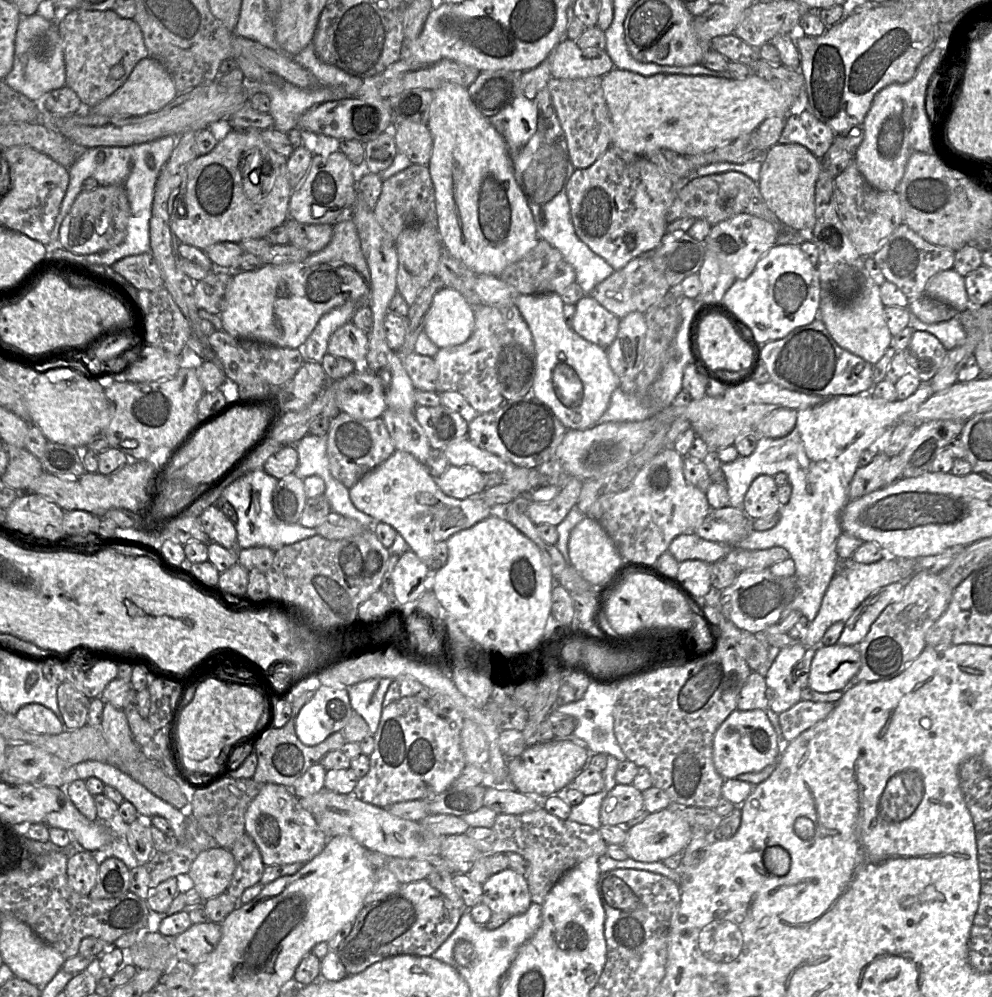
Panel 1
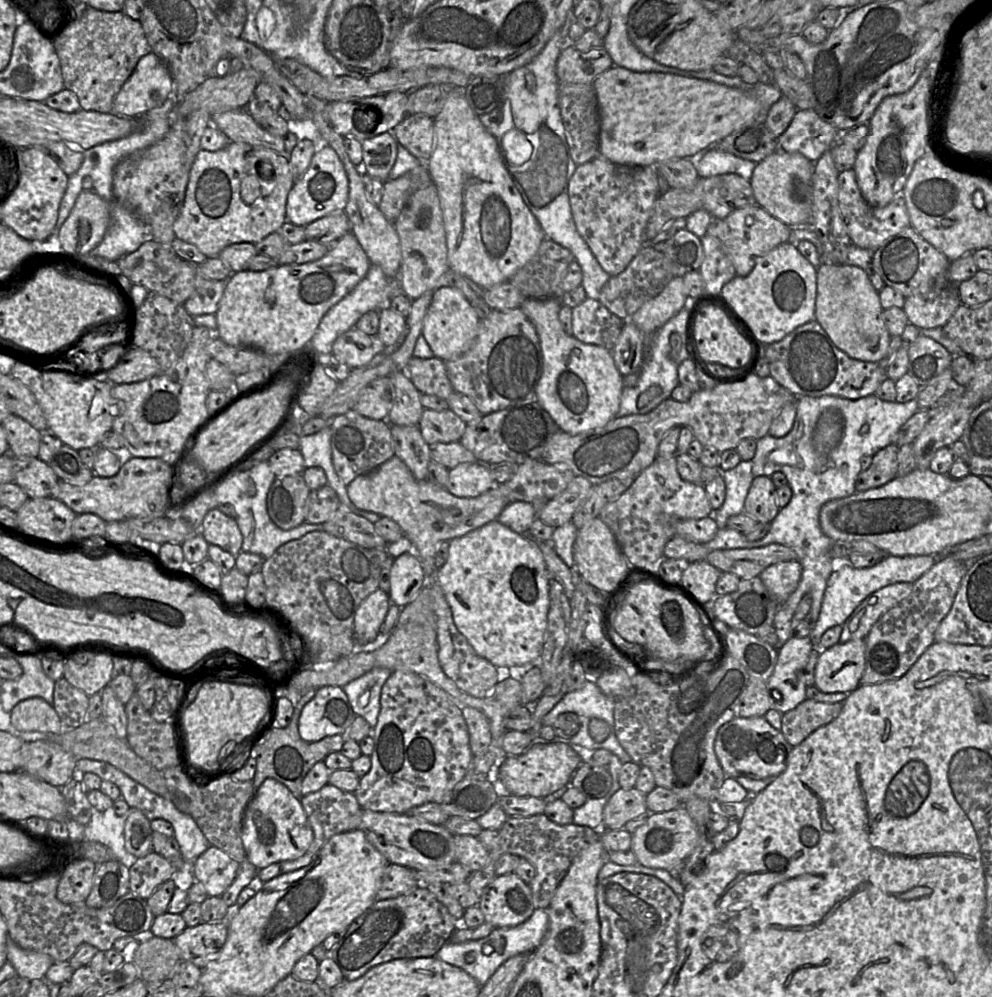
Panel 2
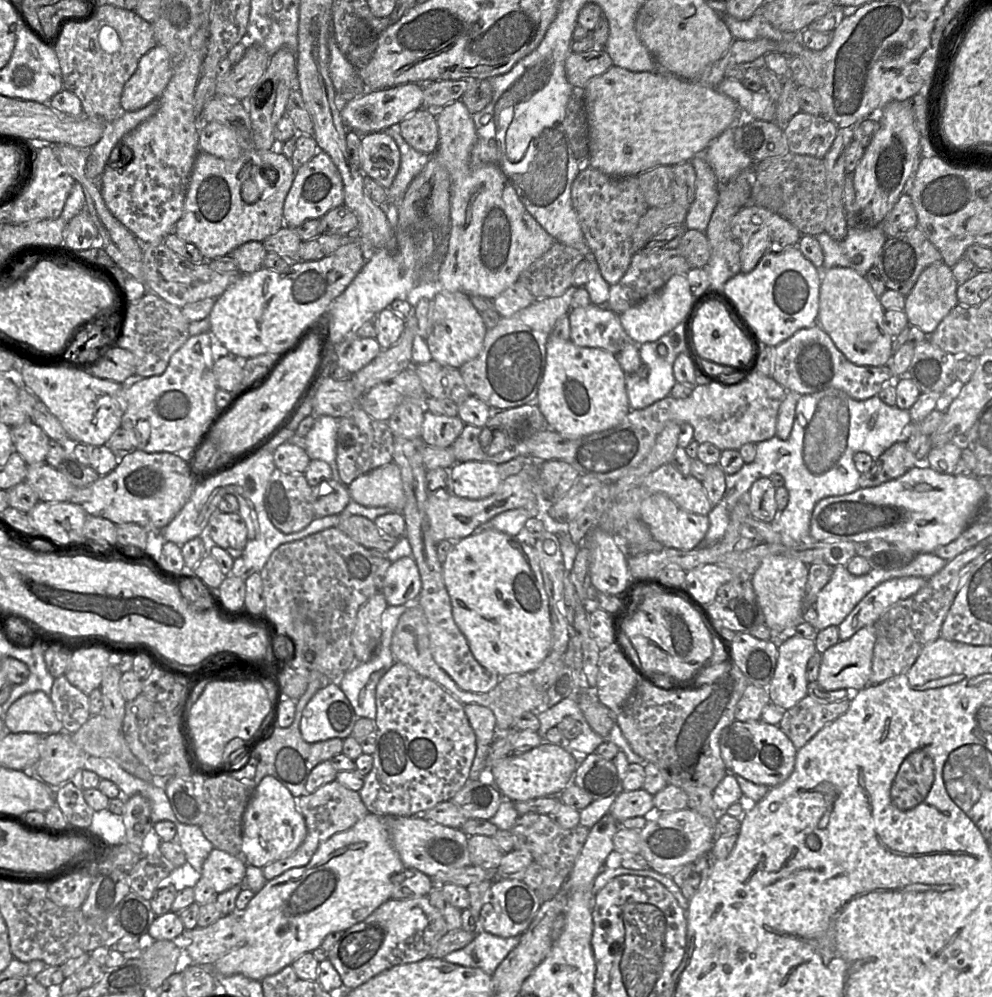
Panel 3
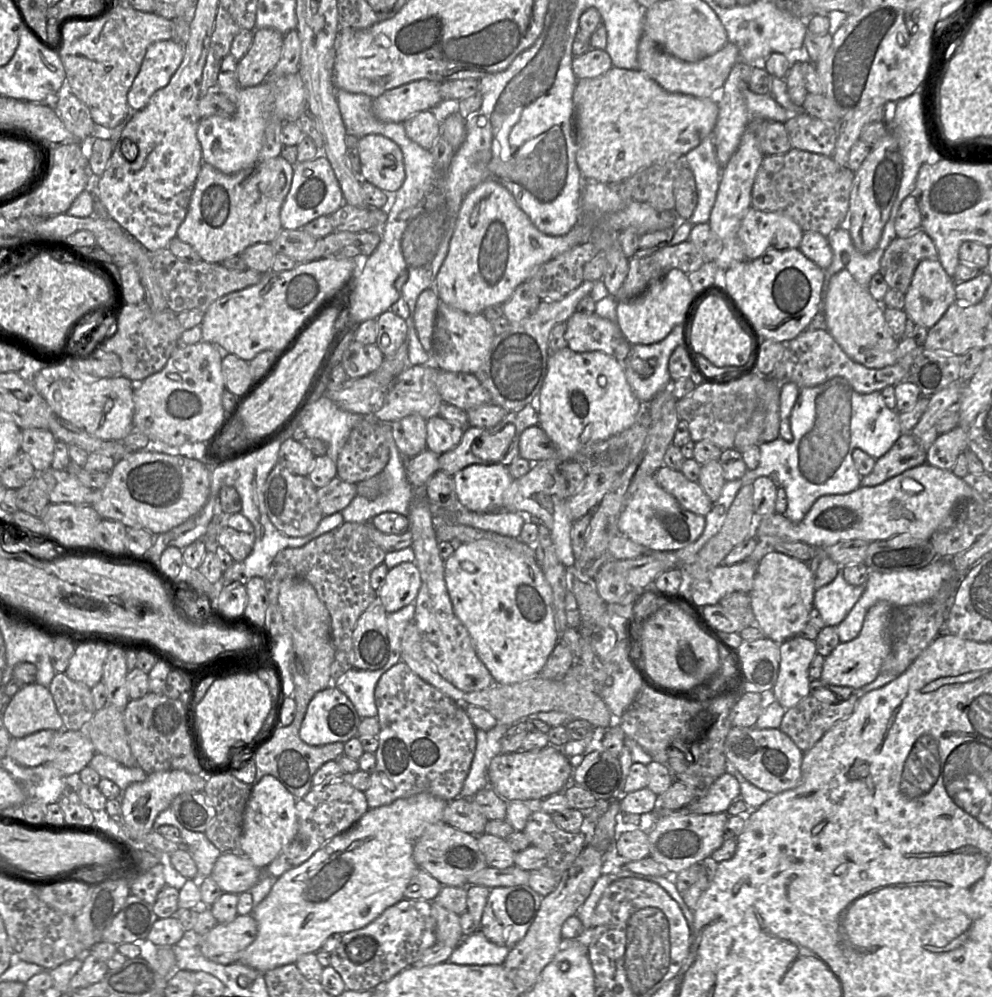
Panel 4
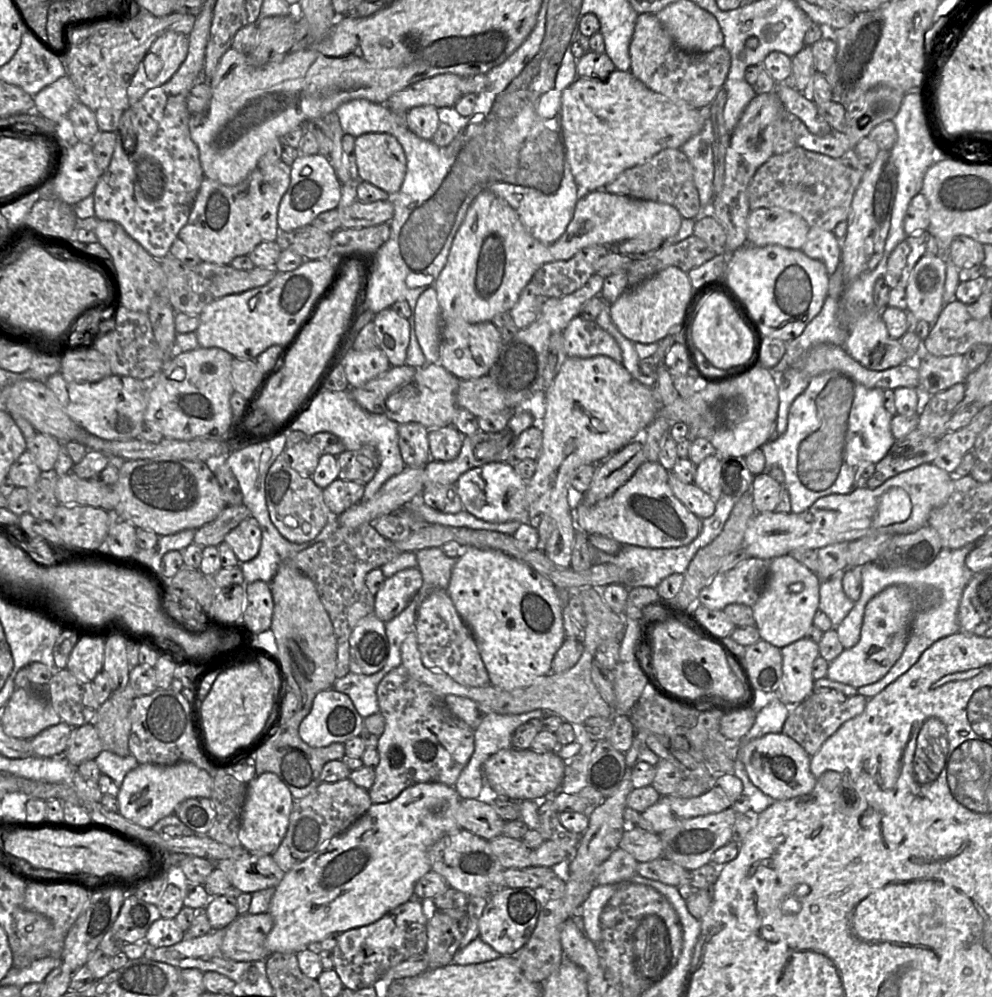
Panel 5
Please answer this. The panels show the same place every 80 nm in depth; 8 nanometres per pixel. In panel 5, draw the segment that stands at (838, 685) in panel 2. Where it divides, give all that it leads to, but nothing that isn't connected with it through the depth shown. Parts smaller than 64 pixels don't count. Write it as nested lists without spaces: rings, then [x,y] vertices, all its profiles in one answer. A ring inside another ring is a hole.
[[[891,585],[875,595],[866,605],[858,643],[829,663],[830,680],[860,688],[880,680],[902,655],[917,610],[917,593],[900,585]]]

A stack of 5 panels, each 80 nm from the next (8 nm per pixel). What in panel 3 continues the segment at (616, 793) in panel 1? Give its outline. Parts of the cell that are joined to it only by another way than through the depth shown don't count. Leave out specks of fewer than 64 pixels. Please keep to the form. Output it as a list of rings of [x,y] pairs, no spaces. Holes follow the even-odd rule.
[[[641,788],[622,791],[613,802],[609,812],[621,823],[628,818],[644,816],[653,808],[653,795]]]

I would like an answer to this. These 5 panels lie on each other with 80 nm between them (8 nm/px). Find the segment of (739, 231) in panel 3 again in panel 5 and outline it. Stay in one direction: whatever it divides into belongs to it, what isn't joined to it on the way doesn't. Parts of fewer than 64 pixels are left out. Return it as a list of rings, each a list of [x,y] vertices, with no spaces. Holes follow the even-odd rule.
[[[760,208],[749,213],[747,244],[801,250],[810,228],[800,215],[793,212],[781,208]]]

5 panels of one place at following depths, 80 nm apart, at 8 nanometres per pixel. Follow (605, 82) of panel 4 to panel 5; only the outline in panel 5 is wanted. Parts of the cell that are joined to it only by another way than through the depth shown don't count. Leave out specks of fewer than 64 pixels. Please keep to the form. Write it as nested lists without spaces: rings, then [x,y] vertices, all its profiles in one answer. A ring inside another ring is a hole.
[[[617,69],[613,71],[606,79],[582,78],[578,76],[576,80],[563,91],[561,96],[561,126],[567,149],[568,162],[575,182],[578,188],[583,192],[604,190],[604,187],[607,184],[614,181],[628,168],[645,163],[664,149],[680,149],[683,144],[685,144],[690,138],[697,135],[702,130],[705,120],[708,118],[708,108],[696,109],[682,103],[674,102],[667,97],[647,88],[630,71],[620,71]]]

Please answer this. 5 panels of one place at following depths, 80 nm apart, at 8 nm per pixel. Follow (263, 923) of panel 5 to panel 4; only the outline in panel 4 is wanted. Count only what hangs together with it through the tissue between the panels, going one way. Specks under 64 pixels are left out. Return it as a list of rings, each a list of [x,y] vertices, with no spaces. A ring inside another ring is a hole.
[[[251,914],[237,915],[229,923],[217,924],[200,937],[201,953],[209,960],[227,965],[239,962],[241,952],[255,940],[257,922]]]

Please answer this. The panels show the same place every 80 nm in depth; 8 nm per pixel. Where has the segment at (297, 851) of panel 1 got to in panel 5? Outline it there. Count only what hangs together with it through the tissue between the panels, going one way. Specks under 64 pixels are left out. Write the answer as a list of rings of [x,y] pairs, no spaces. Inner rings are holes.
[[[271,772],[256,776],[246,785],[238,831],[239,841],[252,855],[272,855],[285,837],[295,800],[284,782]]]

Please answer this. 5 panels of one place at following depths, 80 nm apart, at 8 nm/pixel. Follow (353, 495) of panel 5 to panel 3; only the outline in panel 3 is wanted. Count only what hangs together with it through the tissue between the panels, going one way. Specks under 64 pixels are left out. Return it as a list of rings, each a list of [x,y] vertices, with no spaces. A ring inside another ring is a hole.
[[[333,479],[313,487],[312,504],[315,517],[339,515],[351,501],[348,486]]]

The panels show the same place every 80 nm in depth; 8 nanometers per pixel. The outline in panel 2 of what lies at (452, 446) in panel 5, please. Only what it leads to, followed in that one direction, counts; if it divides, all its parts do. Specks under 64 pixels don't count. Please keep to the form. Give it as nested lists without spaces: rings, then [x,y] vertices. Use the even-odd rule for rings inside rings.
[[[424,409],[418,427],[424,441],[428,445],[433,445],[459,441],[467,424],[450,409]]]

